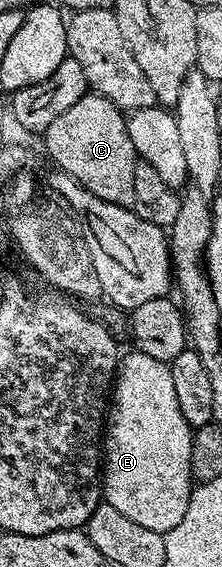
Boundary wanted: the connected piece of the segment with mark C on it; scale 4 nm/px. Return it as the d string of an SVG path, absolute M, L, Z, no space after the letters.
M88 94L69 106L47 127L47 152L55 159L55 168L68 172L75 182L97 198L122 208L133 202L133 166L135 147L127 133L124 113L104 96Z

